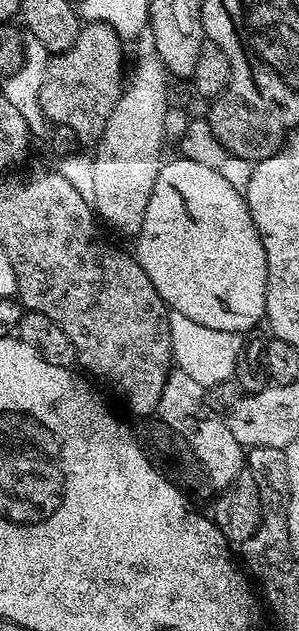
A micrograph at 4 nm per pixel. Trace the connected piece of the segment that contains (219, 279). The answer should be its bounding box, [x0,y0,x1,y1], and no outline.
[132,157,268,333]

